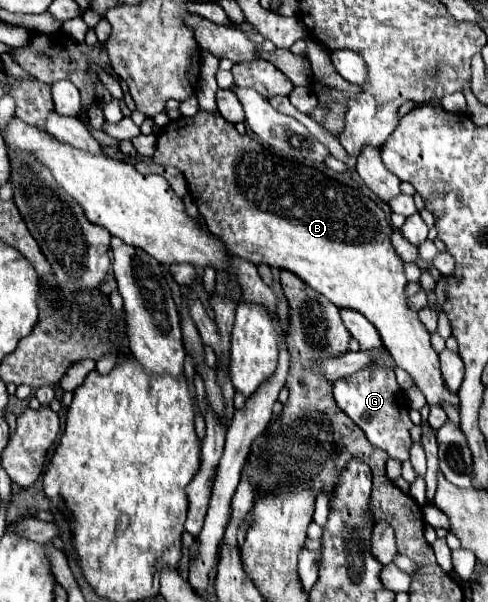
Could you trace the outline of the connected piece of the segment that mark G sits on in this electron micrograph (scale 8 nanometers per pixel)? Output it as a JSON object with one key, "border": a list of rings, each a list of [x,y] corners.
{"border":[[[371,367],[357,375],[349,375],[343,379],[337,379],[333,383],[333,395],[339,405],[339,409],[353,419],[357,427],[361,427],[367,435],[367,439],[389,453],[391,459],[407,461],[409,449],[411,449],[411,419],[409,419],[409,403],[405,403],[405,393],[395,381],[393,369],[383,367]]]}

